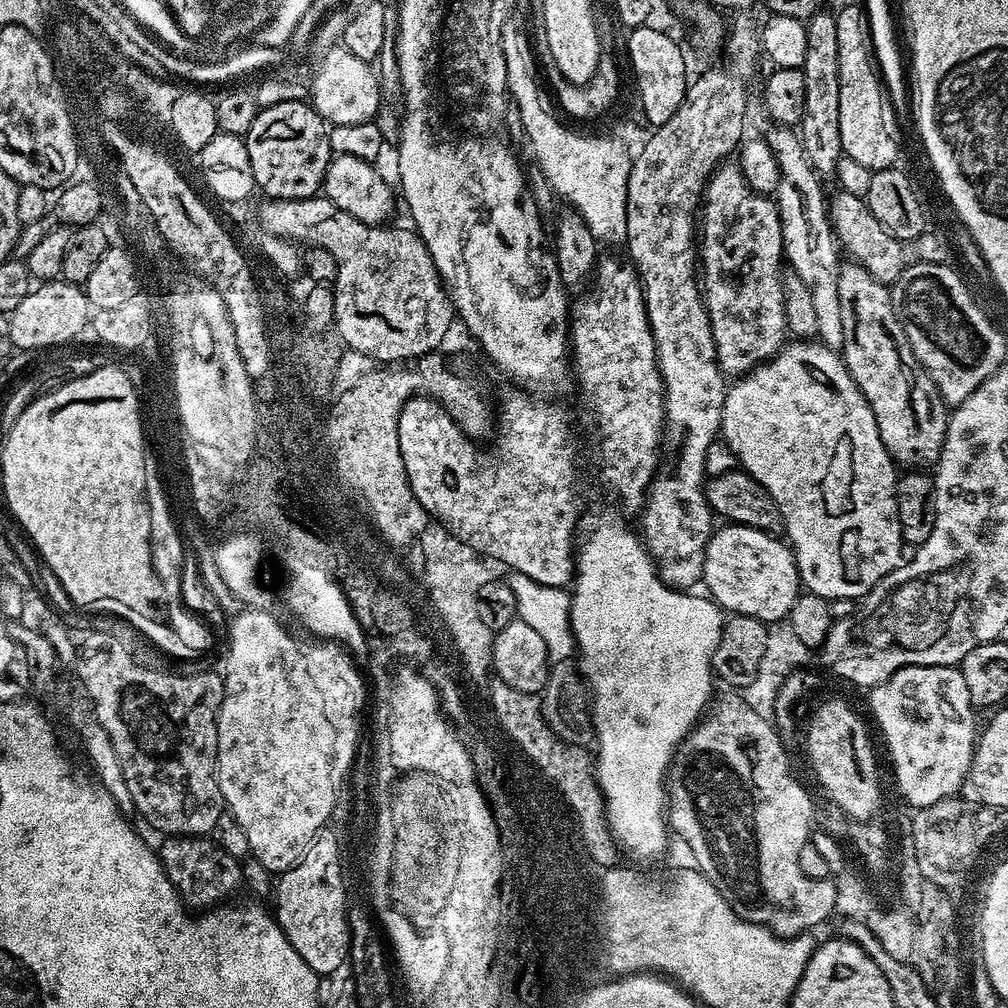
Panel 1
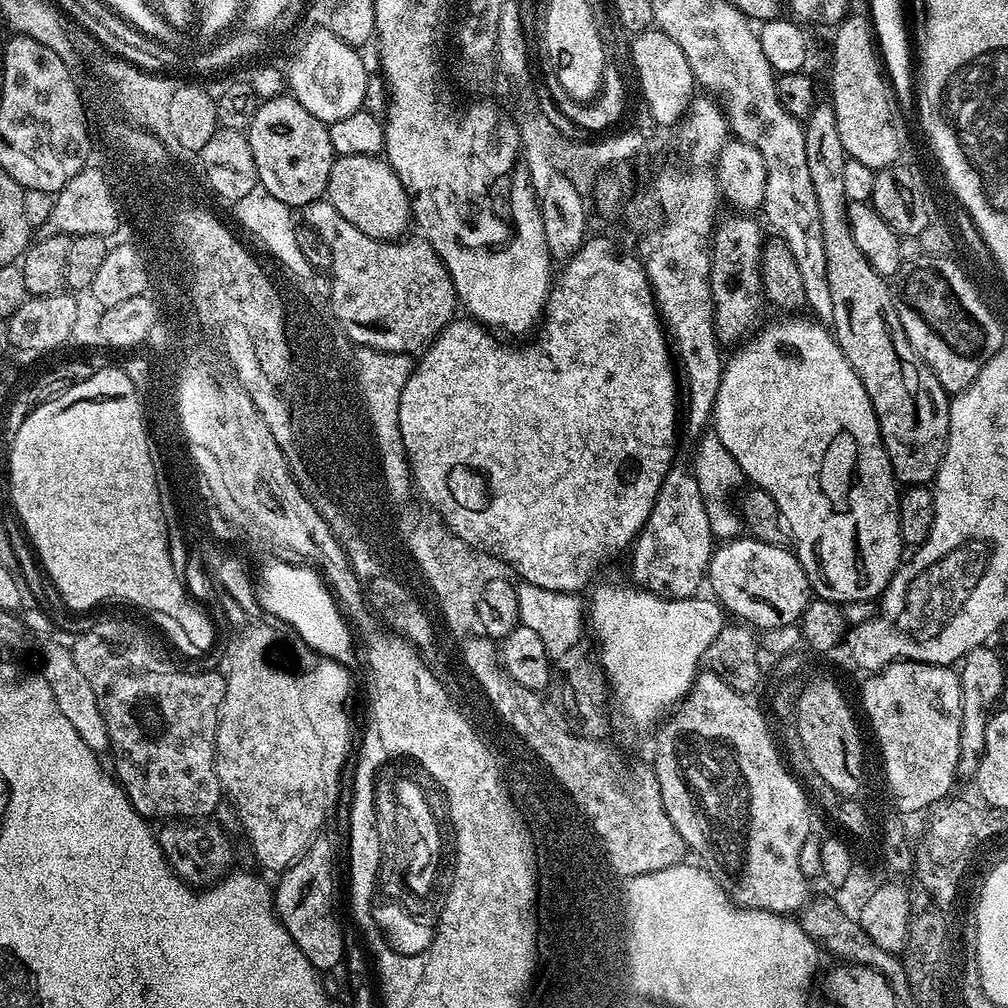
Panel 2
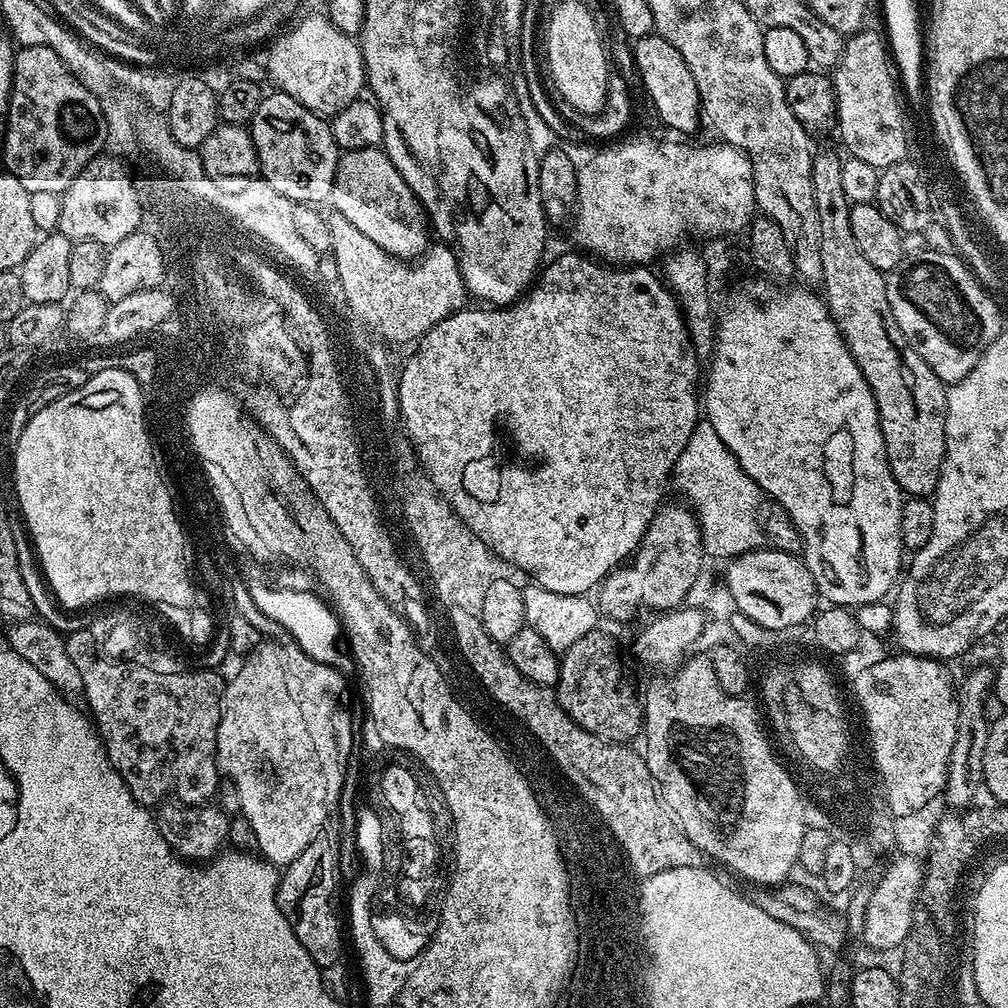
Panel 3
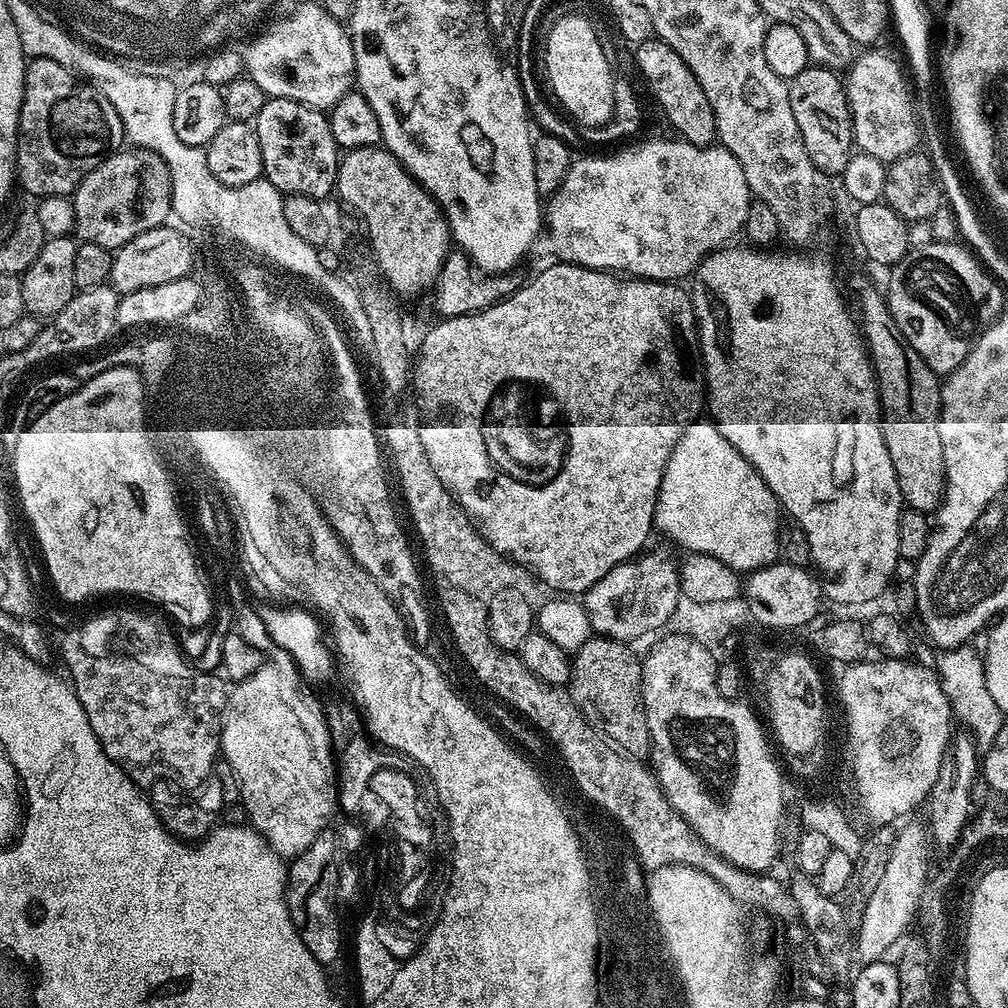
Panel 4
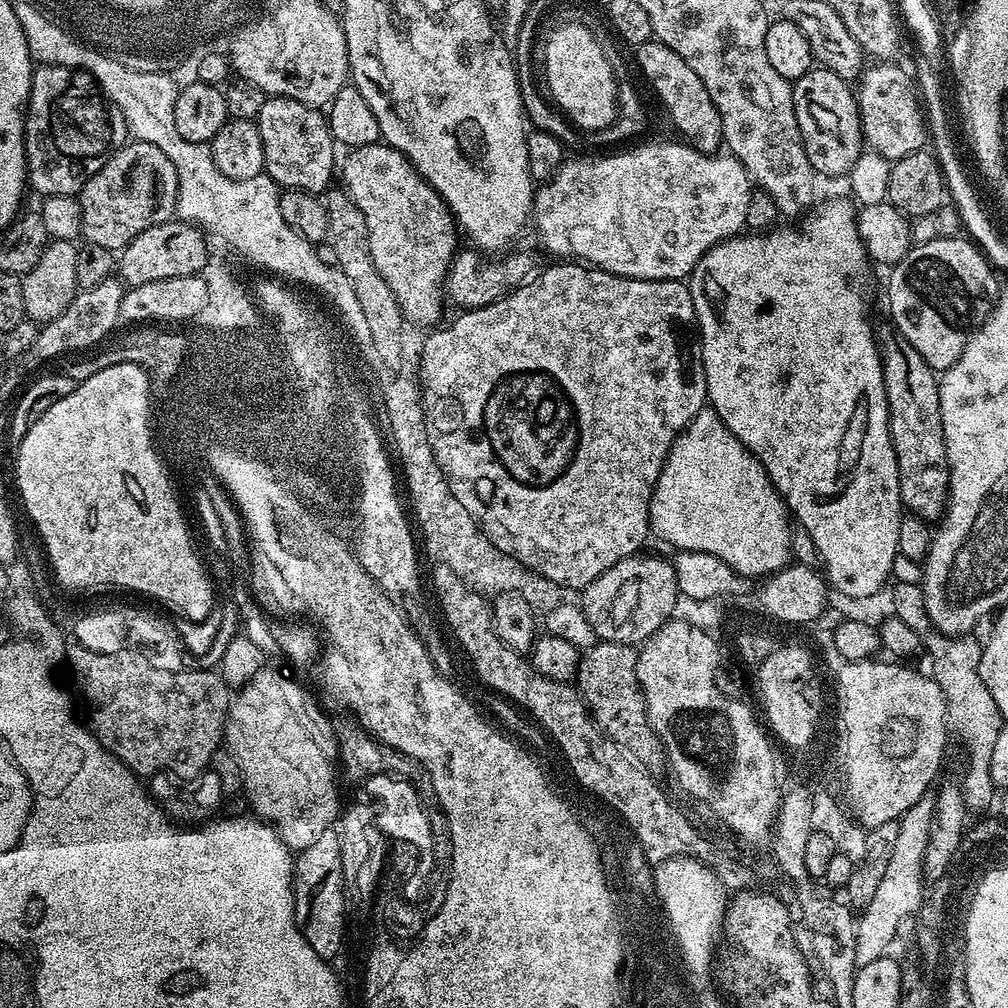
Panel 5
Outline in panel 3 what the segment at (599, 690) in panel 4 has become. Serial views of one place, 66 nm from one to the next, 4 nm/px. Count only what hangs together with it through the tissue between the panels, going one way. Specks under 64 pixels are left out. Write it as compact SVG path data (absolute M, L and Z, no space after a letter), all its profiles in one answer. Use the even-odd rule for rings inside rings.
M603 630L585 634L560 656L558 682L542 682L540 685L543 692L552 696L552 703L560 708L560 712L570 714L571 719L596 729L603 740L632 742L628 740L641 735L644 710L638 688L636 692L619 652L619 646Z

